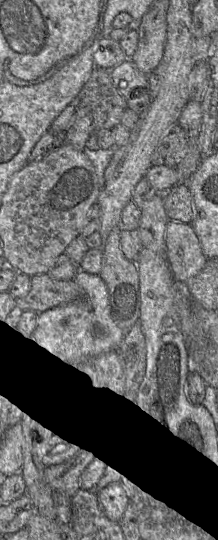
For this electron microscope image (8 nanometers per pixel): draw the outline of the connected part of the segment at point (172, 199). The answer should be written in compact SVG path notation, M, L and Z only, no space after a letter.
M179 183L168 192L159 194L163 195L164 208L170 221L192 224L194 219L194 202L188 183Z

